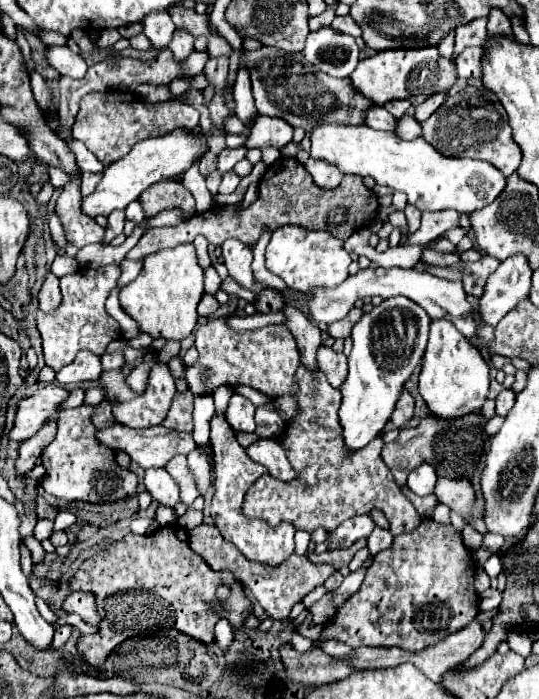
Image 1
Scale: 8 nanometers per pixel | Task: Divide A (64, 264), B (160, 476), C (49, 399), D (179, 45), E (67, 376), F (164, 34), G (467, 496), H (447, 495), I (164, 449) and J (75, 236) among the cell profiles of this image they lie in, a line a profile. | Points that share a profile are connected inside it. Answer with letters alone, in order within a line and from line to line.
A
B
C
D
E
F
G H
I
J

